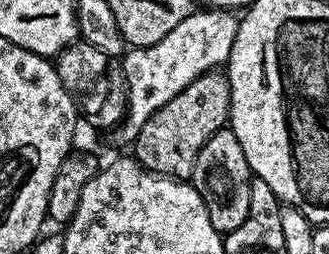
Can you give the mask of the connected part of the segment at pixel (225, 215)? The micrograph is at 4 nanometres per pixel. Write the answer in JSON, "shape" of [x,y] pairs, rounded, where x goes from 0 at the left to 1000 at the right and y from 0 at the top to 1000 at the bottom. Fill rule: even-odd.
{"shape":[[[672,504],[629,559],[617,559],[617,591],[593,622],[581,720],[587,744],[617,780],[617,811],[629,811],[629,846],[641,854],[641,890],[675,921],[690,921],[751,862],[751,827],[763,827],[763,732],[772,717],[769,673],[757,661],[751,606],[739,606],[739,575],[726,575],[726,543],[714,543],[705,504]]]}

